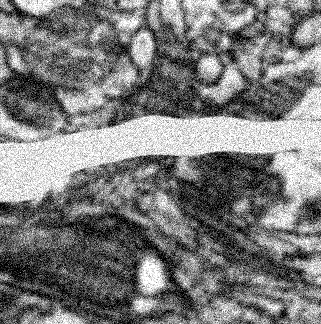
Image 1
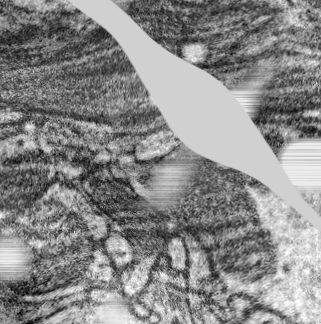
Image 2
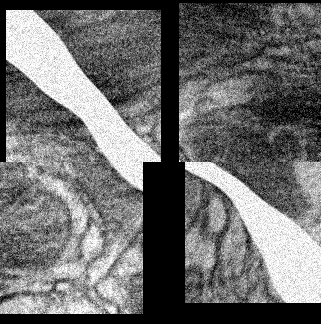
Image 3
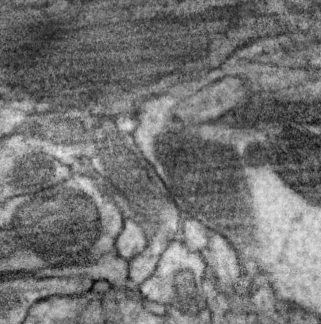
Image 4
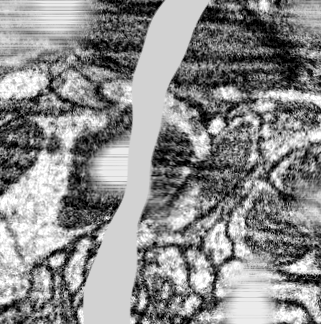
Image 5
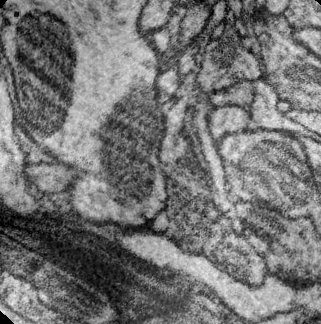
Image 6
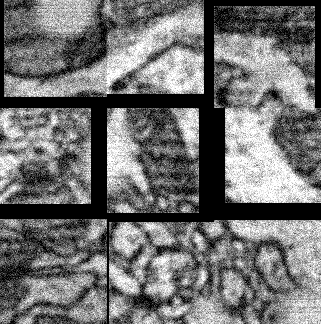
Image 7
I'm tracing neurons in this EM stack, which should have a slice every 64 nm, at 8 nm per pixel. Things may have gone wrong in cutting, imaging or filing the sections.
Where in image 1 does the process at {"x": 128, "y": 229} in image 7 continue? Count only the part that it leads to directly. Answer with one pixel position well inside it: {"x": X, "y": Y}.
{"x": 142, "y": 47}

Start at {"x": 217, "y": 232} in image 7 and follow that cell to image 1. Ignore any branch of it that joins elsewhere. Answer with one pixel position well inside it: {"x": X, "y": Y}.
{"x": 207, "y": 70}

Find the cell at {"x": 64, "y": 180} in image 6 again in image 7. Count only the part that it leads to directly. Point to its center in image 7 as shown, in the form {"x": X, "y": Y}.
{"x": 245, "y": 93}

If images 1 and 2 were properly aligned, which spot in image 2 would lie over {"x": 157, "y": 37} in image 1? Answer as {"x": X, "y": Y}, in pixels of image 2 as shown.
{"x": 129, "y": 260}

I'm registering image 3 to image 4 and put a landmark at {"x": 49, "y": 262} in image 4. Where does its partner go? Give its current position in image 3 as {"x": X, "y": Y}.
{"x": 19, "y": 262}

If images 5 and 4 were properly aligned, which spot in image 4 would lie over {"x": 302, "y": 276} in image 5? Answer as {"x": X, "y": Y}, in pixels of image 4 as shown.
{"x": 38, "y": 272}

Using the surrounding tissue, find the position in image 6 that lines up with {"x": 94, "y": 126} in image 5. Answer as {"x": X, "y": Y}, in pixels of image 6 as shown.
{"x": 94, "y": 153}

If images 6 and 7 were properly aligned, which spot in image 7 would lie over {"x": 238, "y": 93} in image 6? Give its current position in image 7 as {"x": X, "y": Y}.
{"x": 144, "y": 267}

